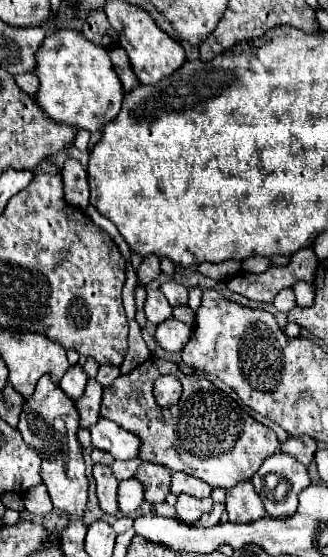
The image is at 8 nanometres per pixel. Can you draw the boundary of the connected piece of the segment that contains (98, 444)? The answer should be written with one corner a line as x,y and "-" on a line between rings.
98,419
98,423
90,427
90,435
92,435
92,447
112,453
114,459
126,461
138,457
140,439
110,419

